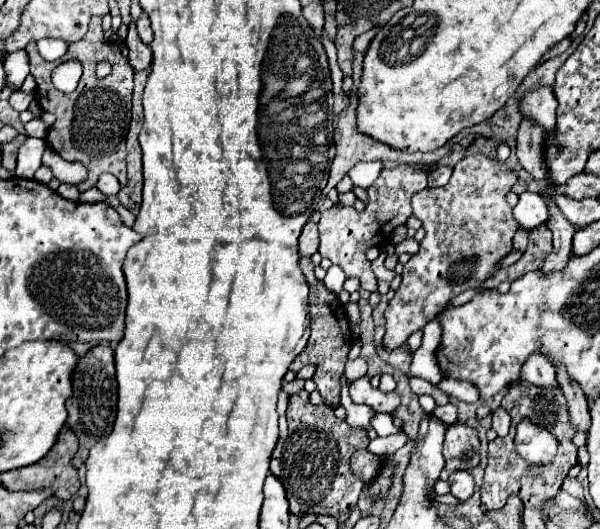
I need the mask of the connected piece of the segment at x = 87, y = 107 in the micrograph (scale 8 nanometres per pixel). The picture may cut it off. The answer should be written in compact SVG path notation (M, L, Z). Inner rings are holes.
M93 16L89 22L89 32L77 42L69 46L67 56L83 60L83 76L81 84L71 94L61 94L51 82L51 70L55 64L43 60L37 52L37 44L27 44L25 52L31 62L31 74L37 80L37 102L43 110L53 112L57 122L51 126L47 134L47 144L65 158L67 162L81 162L87 168L87 180L77 184L81 192L95 186L99 174L109 172L113 174L121 186L127 184L127 170L125 170L125 138L131 122L131 94L133 94L133 68L129 66L127 58L113 50L109 42L105 42L105 34L101 28L101 18ZM99 60L111 62L113 70L107 78L99 80L95 76L95 64Z

